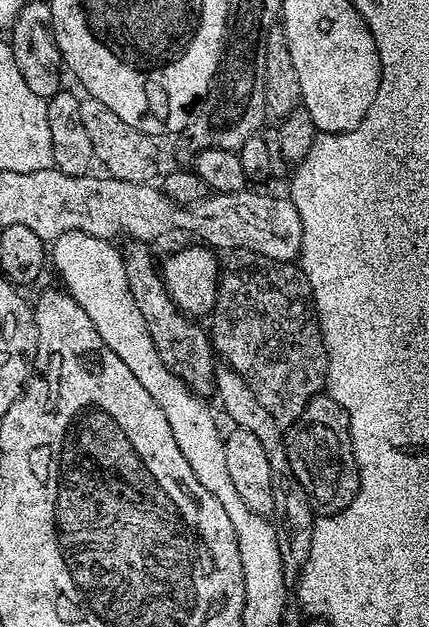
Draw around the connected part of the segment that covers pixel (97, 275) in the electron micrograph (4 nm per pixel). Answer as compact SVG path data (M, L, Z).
M70 232L63 234L51 243L50 262L51 265L52 262L56 265L61 280L65 282L61 283L71 294L73 300L83 308L86 316L90 316L98 336L102 336L102 340L108 345L110 352L114 352L114 356L118 356L118 360L122 360L122 364L126 364L130 368L130 372L134 372L134 377L141 382L142 388L146 388L146 392L150 392L150 396L154 396L154 400L158 400L158 408L162 408L162 413L166 415L166 420L170 424L170 432L174 432L175 442L182 447L190 448L190 458L196 467L198 484L202 484L206 488L206 492L210 492L214 496L214 500L227 503L234 484L228 479L226 472L226 452L223 448L225 435L222 430L220 434L219 428L216 427L216 418L212 415L211 408L204 403L207 401L201 395L195 394L181 378L174 376L174 372L170 372L170 368L166 368L166 364L162 364L162 356L158 356L158 352L154 348L154 340L150 340L150 332L146 332L146 320L142 320L142 312L138 312L138 304L134 304L134 296L130 296L130 284L126 284L123 253L112 246L115 245L107 238L95 238L86 232Z

